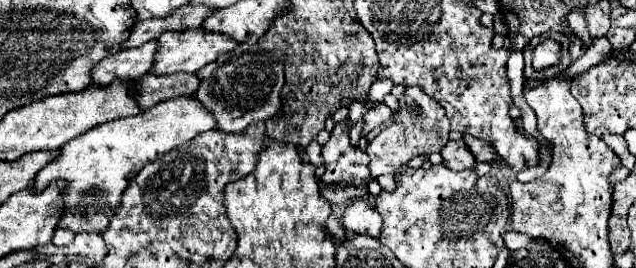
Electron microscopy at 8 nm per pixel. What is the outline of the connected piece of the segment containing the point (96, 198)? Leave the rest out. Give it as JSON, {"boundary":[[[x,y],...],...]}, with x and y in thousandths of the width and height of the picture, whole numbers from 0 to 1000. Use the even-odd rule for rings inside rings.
{"boundary":[[[286,354],[245,384],[242,399],[211,437],[170,451],[107,526],[97,549],[94,593],[82,601],[75,623],[69,623],[69,638],[57,653],[53,705],[66,713],[82,675],[101,668],[107,683],[101,743],[110,743],[110,765],[104,765],[91,847],[113,854],[116,869],[160,869],[170,847],[176,780],[189,765],[189,735],[201,698],[204,660],[214,653],[233,608],[233,593],[242,601],[245,586],[289,541],[311,496],[330,481],[340,481],[336,429],[302,362]]]}

